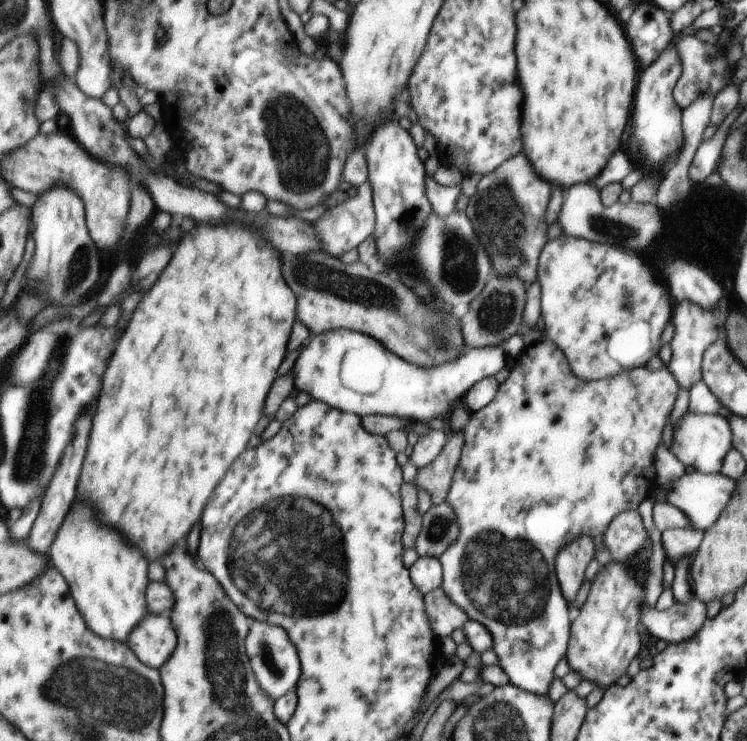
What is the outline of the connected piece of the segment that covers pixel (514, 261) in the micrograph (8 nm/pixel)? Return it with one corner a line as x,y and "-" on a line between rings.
523,152
511,156
499,164
499,167
481,177
475,192
468,198
464,213
469,219
472,230
476,232
479,246
483,246
491,262
492,273
497,276
517,276
519,280
523,280
525,286
537,279
538,259
547,242
548,224
545,224
545,216
550,195
549,184
545,184
535,174
535,170
531,168
530,161

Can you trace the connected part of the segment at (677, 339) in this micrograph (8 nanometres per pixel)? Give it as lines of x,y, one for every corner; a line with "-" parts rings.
723,296
725,302
719,304
717,312
705,312
699,306
695,306
689,300
681,300
675,302
675,308
671,312
671,325
673,326
673,335
669,346
671,349
670,359
665,368
675,376
679,386
683,390
689,390
689,386
693,386
695,382
701,380
701,360
705,349
715,340
724,334
724,320
730,303

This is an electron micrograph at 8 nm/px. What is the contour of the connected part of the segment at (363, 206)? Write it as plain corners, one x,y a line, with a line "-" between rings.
365,180
363,184
356,187
357,194
353,198
348,197
341,204
326,209
321,217
313,223
317,236
319,236
319,246
325,254
336,259
347,252
356,249
374,229
374,208
372,205
372,188
370,180

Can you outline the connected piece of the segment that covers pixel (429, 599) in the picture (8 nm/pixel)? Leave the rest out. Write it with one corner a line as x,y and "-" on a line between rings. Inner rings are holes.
441,586
424,594
424,609
429,626
436,636
449,636
453,630
463,628
467,615
459,606
455,606

